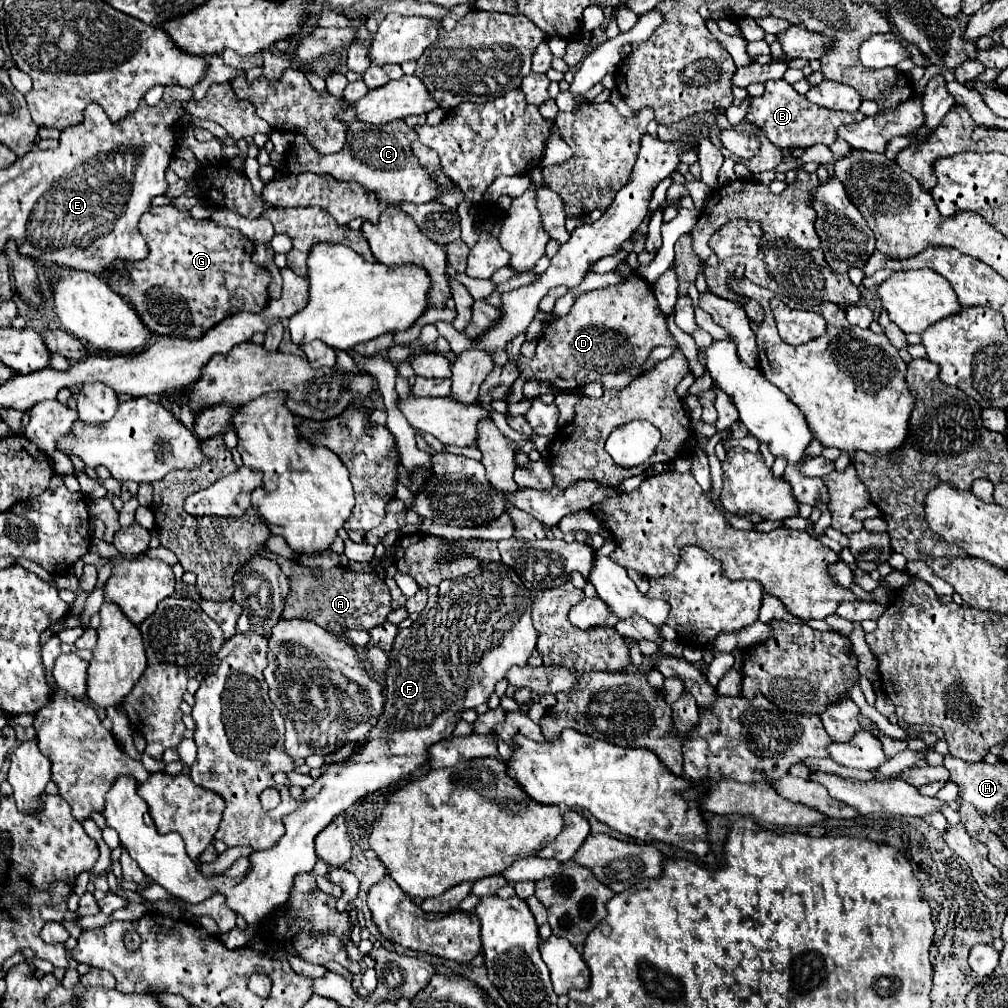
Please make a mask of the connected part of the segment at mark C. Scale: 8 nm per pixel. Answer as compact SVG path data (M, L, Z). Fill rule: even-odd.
M352 107L340 111L337 119L346 123L346 145L340 153L322 155L318 153L304 135L296 135L296 141L290 147L290 173L330 173L336 179L358 181L368 191L378 195L378 201L384 205L396 205L402 201L408 203L428 203L438 201L442 195L440 187L434 185L430 173L418 163L418 157L412 153L412 143L418 139L416 131L410 129L404 121L392 121L386 125L368 125L356 119Z

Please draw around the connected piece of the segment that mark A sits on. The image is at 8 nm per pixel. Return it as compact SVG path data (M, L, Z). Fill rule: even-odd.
M272 553L272 559L278 561L284 575L290 579L290 587L292 587L284 607L284 619L296 619L296 617L308 619L330 633L340 633L344 627L368 631L376 625L382 625L388 613L392 611L390 591L378 575L356 573L350 569L334 567L330 571L322 571L322 575L316 577L308 567L298 565L296 561L278 557L274 553Z

